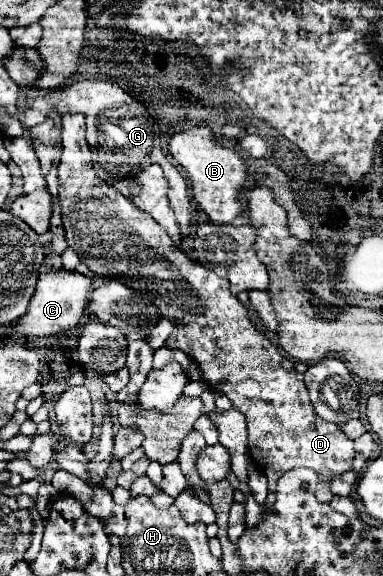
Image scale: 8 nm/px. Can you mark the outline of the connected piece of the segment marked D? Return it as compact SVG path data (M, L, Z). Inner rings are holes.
M62 115L58 197L68 245L82 261L92 259L94 275L118 279L134 291L146 293L158 307L160 317L176 323L166 345L188 353L200 365L204 381L212 385L210 389L224 393L232 401L232 407L246 417L250 459L268 479L266 507L272 507L276 501L276 481L294 467L314 469L322 477L318 501L330 503L330 479L352 469L352 441L338 425L314 415L302 373L294 369L294 363L264 333L254 329L248 309L230 293L228 281L218 279L214 271L204 269L180 253L146 211L138 209L112 185L96 177L84 131L86 123L82 115Z

